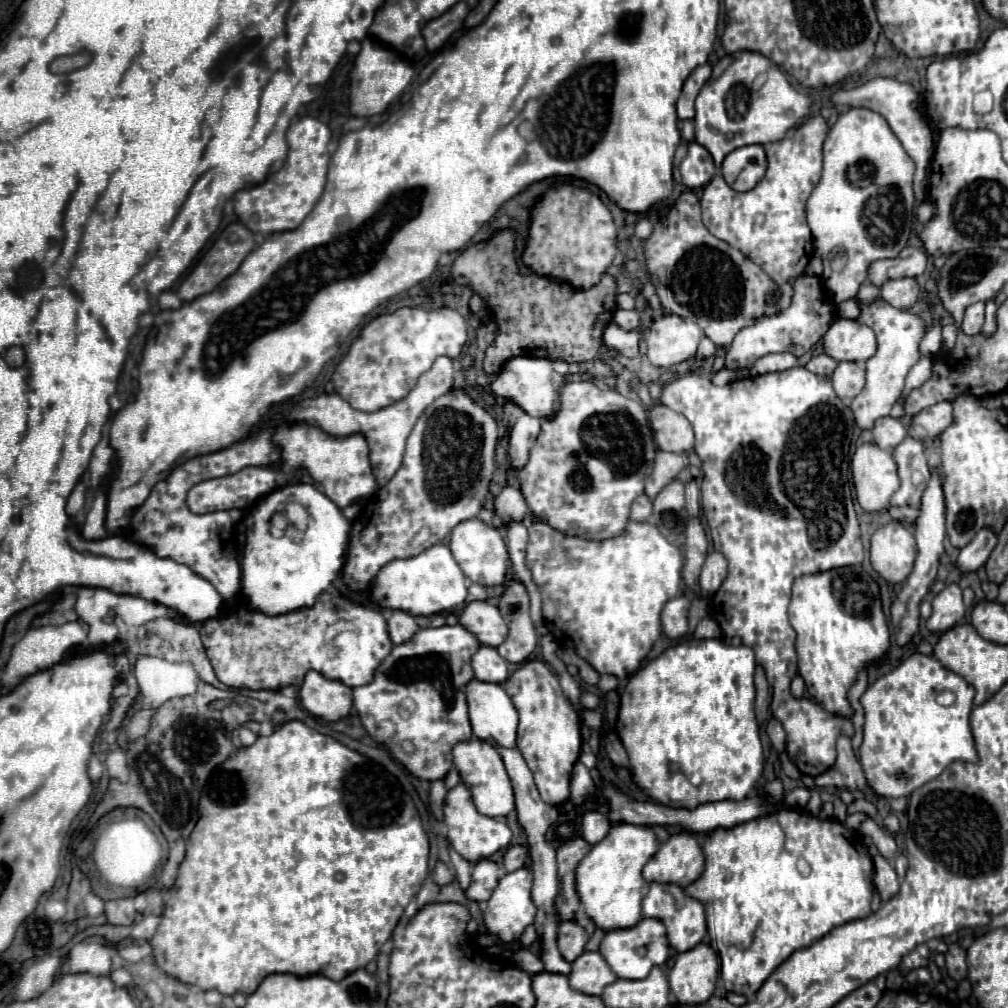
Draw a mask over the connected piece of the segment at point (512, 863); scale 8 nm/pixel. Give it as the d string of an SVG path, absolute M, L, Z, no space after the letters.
M510 846L504 854L504 868L506 872L514 872L518 868L522 868L526 864L528 858L528 850L526 846Z

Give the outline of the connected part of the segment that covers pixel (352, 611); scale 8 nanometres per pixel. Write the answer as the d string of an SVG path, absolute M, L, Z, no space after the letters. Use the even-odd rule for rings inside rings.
M328 592L320 594L312 608L298 608L280 616L268 616L260 610L248 610L242 604L232 604L220 616L210 618L200 628L202 644L208 660L214 666L218 680L230 688L266 688L300 686L304 674L312 668L328 680L338 680L346 686L368 684L378 664L392 650L392 640L386 630L386 620L378 610L356 606ZM336 620L348 620L362 634L362 646L332 650L326 638L326 626Z

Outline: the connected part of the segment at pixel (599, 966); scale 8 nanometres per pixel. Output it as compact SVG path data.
M584 952L572 962L572 972L568 980L574 990L600 996L608 984L616 982L616 974L608 968L606 960L598 952Z

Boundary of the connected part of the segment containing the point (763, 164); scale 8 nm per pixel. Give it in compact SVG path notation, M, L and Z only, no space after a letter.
M760 144L736 148L730 152L722 164L722 176L730 188L736 192L752 190L766 174L768 160Z

